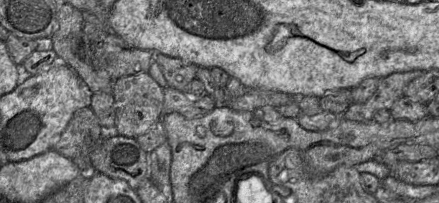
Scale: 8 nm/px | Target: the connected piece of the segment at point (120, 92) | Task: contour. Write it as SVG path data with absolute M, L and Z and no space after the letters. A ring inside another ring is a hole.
M141 72L116 79L112 84L112 95L116 113L114 129L119 135L136 140L138 135L148 131L162 118L164 89L148 72Z

